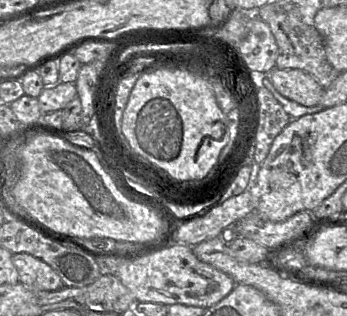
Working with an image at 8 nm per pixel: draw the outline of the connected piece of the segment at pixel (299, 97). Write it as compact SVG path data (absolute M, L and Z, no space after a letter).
M277 69L268 73L275 89L287 99L306 107L319 104L324 88L301 69Z

